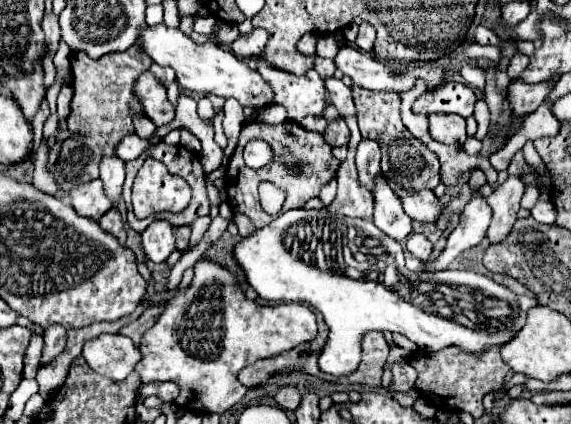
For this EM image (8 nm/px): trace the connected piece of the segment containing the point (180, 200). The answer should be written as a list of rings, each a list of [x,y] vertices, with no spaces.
[[[147,158],[133,182],[133,212],[147,218],[153,212],[181,212],[191,198],[191,188],[183,178],[169,174],[165,164]]]

